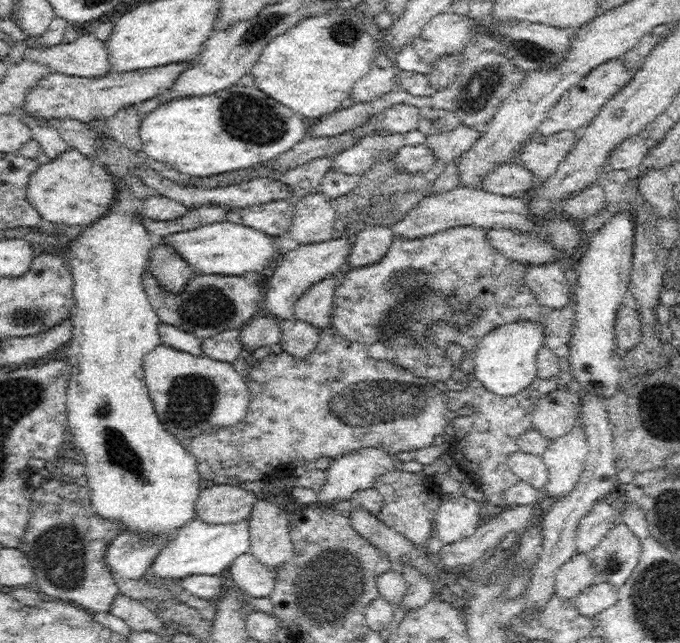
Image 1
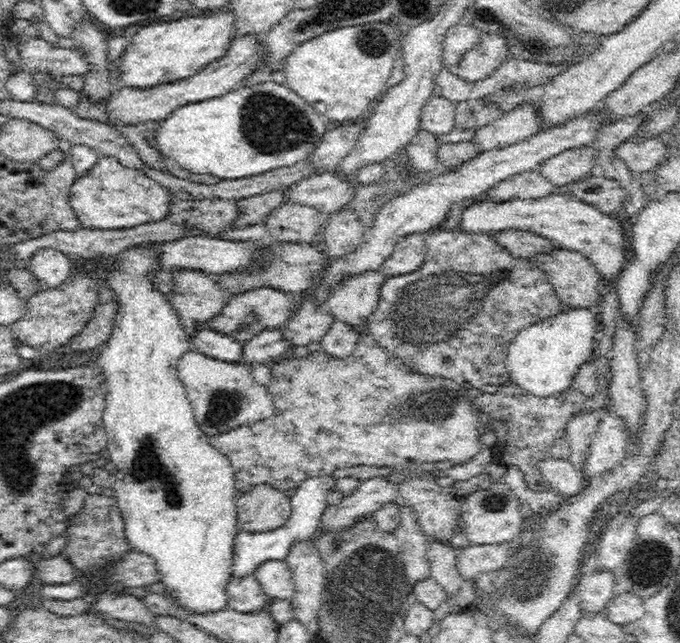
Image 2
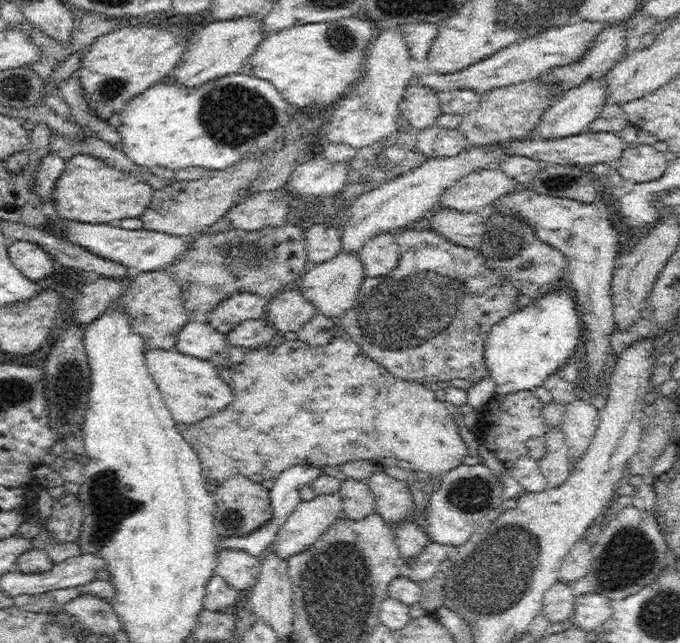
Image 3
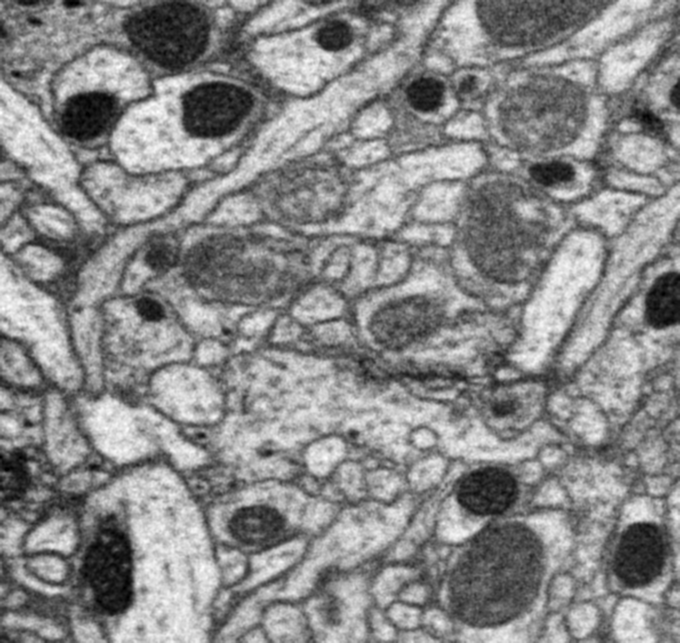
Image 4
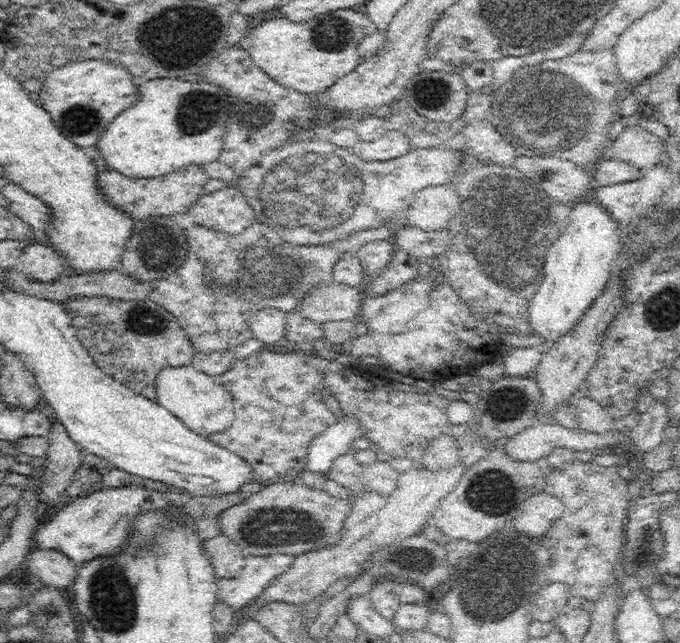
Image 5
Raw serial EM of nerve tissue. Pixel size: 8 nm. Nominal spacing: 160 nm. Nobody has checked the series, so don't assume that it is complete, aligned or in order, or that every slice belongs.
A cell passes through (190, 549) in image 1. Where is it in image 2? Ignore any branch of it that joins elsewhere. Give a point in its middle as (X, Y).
(252, 549)

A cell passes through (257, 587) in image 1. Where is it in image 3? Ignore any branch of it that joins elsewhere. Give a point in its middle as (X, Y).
(242, 570)

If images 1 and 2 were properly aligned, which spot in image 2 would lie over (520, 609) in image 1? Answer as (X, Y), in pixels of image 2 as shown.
(552, 613)

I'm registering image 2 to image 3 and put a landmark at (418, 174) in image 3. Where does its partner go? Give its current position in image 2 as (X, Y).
(447, 179)

